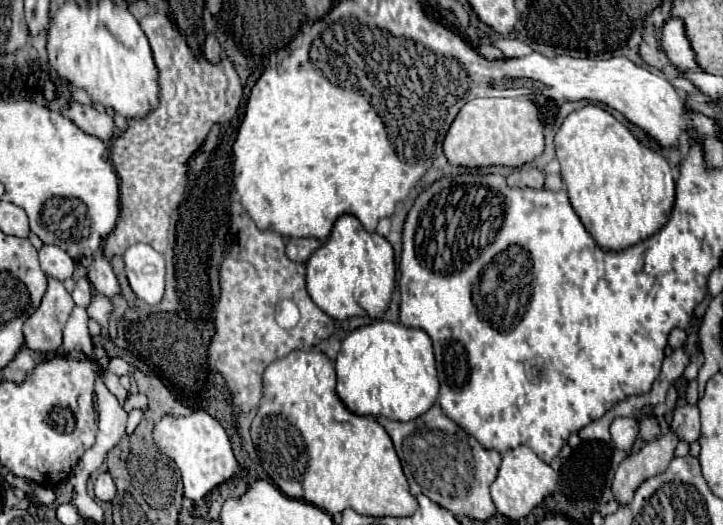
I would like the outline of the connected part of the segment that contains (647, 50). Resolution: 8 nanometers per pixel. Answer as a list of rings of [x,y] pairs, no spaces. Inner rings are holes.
[[[646,26],[644,30],[644,40],[640,44],[640,56],[646,64],[660,68],[668,78],[678,76],[678,72],[670,64],[666,64],[666,56],[658,46],[658,32],[652,26]]]

